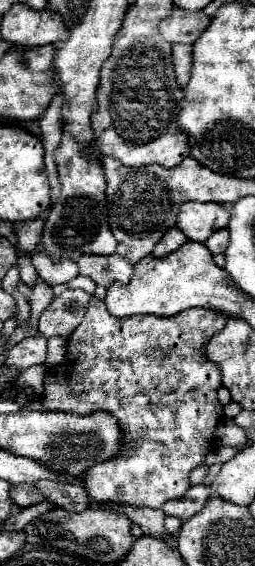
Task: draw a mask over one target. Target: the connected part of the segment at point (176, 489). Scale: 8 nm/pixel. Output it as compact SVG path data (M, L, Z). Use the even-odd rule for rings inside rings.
M91 299L81 325L69 337L65 361L47 371L41 403L47 411L69 413L69 407L73 407L81 416L105 411L119 419L125 433L121 453L105 463L93 465L85 473L85 489L93 503L115 499L115 503L133 503L133 507L161 509L165 501L185 495L189 489L189 473L205 461L205 455L215 441L213 431L223 415L223 405L217 399L221 369L217 363L209 363L209 359L205 359L205 347L209 339L225 327L225 323L225 315L217 315L217 311L207 309L183 311L175 317L133 315L119 319L109 315L101 299Z

